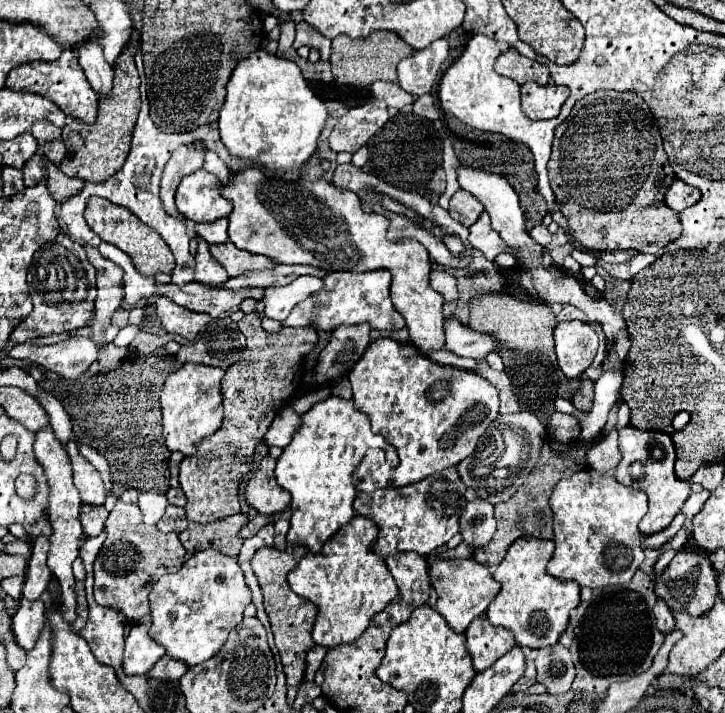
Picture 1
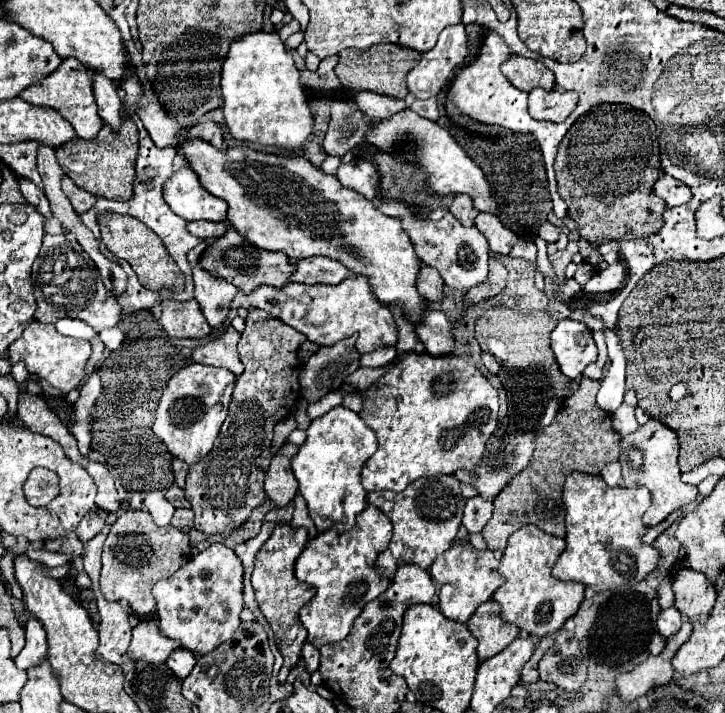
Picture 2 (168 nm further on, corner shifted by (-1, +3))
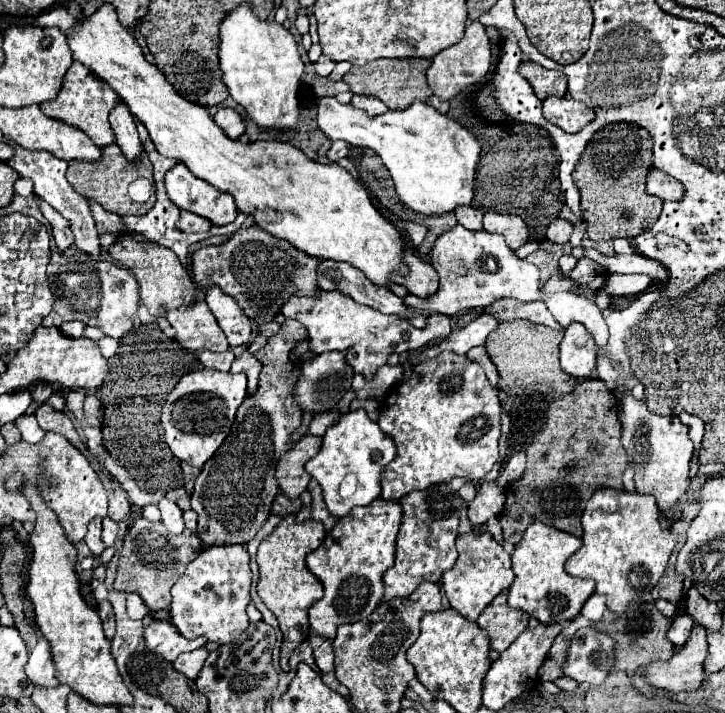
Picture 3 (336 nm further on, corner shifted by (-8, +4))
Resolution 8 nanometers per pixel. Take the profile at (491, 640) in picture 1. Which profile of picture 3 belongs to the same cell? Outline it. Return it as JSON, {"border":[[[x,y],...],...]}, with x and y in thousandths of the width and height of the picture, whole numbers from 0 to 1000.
{"border":[[[692,829],[659,865],[659,877],[673,888],[676,907],[687,916],[703,907],[703,902],[728,879],[731,865],[717,857],[706,854],[698,846],[698,832]]]}

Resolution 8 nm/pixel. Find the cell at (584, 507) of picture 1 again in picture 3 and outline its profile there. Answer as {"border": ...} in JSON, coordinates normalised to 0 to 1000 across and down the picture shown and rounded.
{"border":[[[822,686],[803,719],[803,767],[781,787],[781,801],[792,809],[817,809],[822,829],[836,837],[839,854],[858,860],[880,832],[897,829],[908,818],[921,792],[932,748],[913,742],[910,728],[902,694]]]}

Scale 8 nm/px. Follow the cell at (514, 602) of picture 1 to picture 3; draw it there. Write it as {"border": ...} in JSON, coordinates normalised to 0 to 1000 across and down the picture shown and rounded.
{"border":[[[742,731],[734,734],[706,776],[706,798],[712,812],[701,826],[701,849],[726,857],[748,877],[767,877],[792,868],[819,832],[817,812],[797,812],[778,801],[781,784],[800,770],[800,762],[803,759],[786,748],[770,745]]]}

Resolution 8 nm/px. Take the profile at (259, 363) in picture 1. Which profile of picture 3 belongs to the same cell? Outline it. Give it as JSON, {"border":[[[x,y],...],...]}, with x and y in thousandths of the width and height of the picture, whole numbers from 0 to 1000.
{"border":[[[394,447],[383,467],[370,473],[367,484],[350,495],[361,509],[356,546],[334,562],[314,613],[270,669],[265,714],[273,719],[273,750],[284,764],[337,764],[350,756],[372,722],[375,703],[383,694],[378,658],[417,588],[417,574],[406,562],[414,515],[400,506],[400,492],[422,473],[422,461],[408,447]]]}

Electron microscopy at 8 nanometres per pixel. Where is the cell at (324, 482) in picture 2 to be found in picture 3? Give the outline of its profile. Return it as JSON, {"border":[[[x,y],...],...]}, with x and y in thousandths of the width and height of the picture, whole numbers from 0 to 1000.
{"border":[[[502,574],[469,582],[444,613],[444,627],[422,649],[422,661],[444,683],[450,714],[458,725],[480,725],[491,708],[510,708],[524,697],[524,661],[546,638],[546,624],[538,610],[527,607],[519,590],[513,590]]]}

